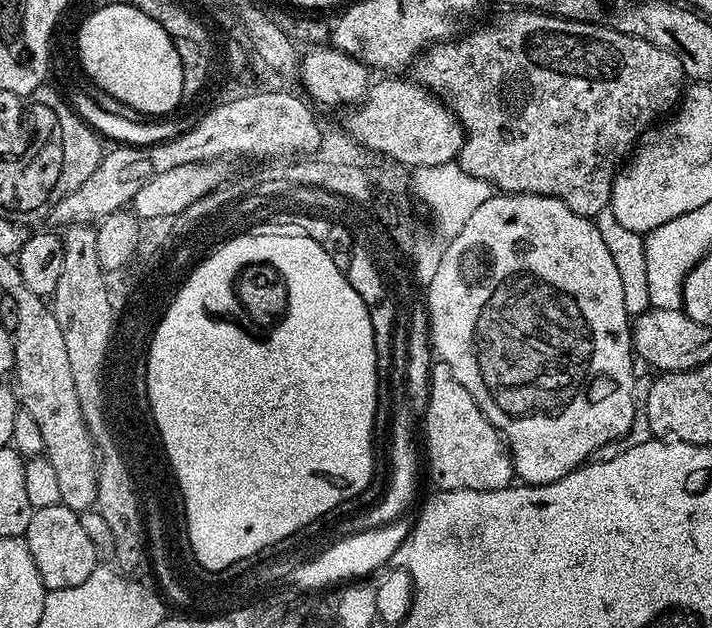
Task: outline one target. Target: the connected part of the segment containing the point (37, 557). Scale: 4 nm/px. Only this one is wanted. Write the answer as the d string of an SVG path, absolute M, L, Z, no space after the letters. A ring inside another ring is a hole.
M61 503L37 508L32 513L26 539L45 589L78 586L86 582L86 578L90 578L90 574L98 566L97 546L82 528L80 515L81 513L70 510Z

